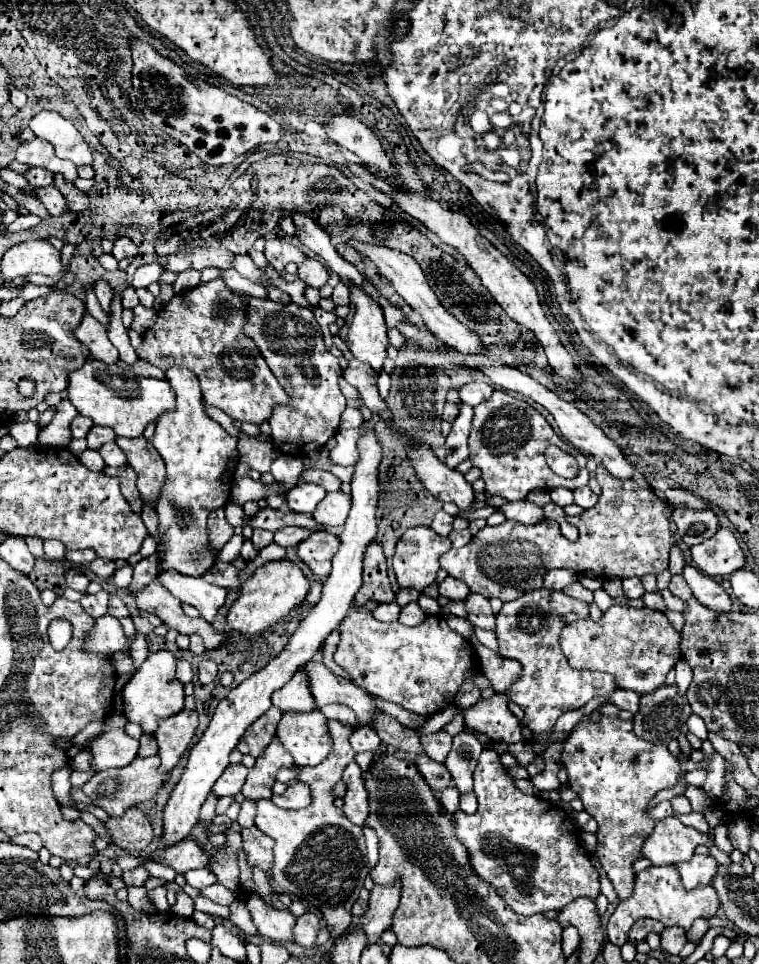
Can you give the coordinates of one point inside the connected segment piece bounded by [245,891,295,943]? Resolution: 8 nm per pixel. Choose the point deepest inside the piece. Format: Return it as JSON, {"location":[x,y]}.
{"location":[276,924]}

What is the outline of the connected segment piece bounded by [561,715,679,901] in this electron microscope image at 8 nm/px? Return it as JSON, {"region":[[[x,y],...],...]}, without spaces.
{"region":[[[587,715],[575,725],[575,729],[569,733],[569,737],[563,743],[561,763],[567,769],[569,775],[569,787],[579,795],[583,801],[585,811],[599,823],[597,829],[597,851],[595,857],[605,869],[607,877],[611,879],[619,899],[629,899],[633,895],[633,883],[635,883],[635,871],[633,863],[641,856],[641,848],[654,829],[656,822],[650,816],[648,804],[657,791],[673,787],[679,779],[679,761],[669,753],[665,745],[655,745],[645,739],[639,739],[633,733],[633,723],[625,721],[621,717],[609,717],[601,715],[599,721],[591,721]]]}

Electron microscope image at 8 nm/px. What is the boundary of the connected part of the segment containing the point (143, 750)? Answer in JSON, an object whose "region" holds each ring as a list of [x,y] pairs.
{"region":[[[143,733],[143,737],[139,739],[141,747],[139,747],[139,757],[151,757],[157,755],[157,741],[151,733]]]}

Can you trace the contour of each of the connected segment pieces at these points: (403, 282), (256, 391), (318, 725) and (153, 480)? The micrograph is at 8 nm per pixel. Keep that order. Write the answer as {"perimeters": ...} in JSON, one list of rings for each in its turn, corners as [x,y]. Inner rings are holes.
{"perimeters":[[[[349,239],[347,241],[349,245],[353,245],[361,255],[369,257],[377,267],[379,271],[391,281],[391,285],[395,287],[395,291],[423,317],[425,325],[437,335],[437,339],[441,339],[443,343],[451,345],[453,349],[457,351],[487,351],[485,347],[481,347],[481,341],[477,339],[477,335],[473,335],[469,329],[463,327],[463,323],[459,323],[453,315],[449,315],[449,311],[445,311],[445,307],[441,307],[437,295],[433,293],[433,289],[429,287],[419,263],[411,257],[411,255],[405,255],[405,253],[399,253],[399,251],[393,251],[389,247],[375,247],[375,245],[365,245],[365,243],[359,243],[357,239]]],[[[215,279],[209,283],[197,285],[195,289],[189,289],[185,293],[175,295],[171,299],[171,303],[157,313],[155,325],[143,333],[143,343],[137,347],[137,355],[139,355],[139,359],[143,359],[163,371],[173,363],[181,363],[183,367],[189,367],[199,377],[203,399],[209,405],[225,411],[231,419],[259,425],[271,417],[275,403],[287,403],[289,397],[285,395],[285,391],[281,391],[281,387],[279,387],[277,379],[271,375],[271,369],[267,367],[265,359],[259,355],[259,351],[255,351],[253,341],[247,339],[245,335],[241,335],[243,323],[245,323],[245,315],[241,311],[239,295],[233,293],[231,289],[227,289],[223,279]]],[[[319,709],[309,713],[285,713],[277,727],[277,739],[293,755],[295,765],[299,767],[319,765],[333,749],[327,719]]],[[[137,437],[137,439],[115,439],[119,449],[127,455],[127,461],[131,463],[131,467],[137,471],[137,487],[141,493],[141,499],[149,505],[155,503],[157,499],[157,491],[161,489],[163,483],[163,459],[161,455],[157,455],[155,447],[145,439],[145,437]]]]}

